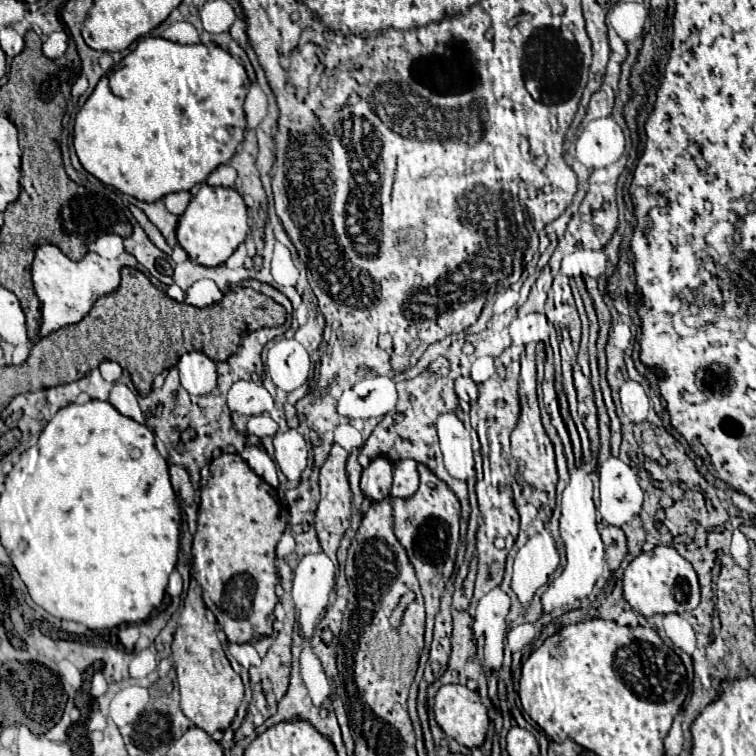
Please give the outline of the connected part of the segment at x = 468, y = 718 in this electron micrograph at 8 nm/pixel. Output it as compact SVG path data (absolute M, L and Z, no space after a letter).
M466 685L440 687L434 699L434 717L448 737L468 749L484 743L490 725L480 695Z

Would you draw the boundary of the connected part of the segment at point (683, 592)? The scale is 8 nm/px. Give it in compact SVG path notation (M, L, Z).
M654 547L650 553L640 553L624 571L624 599L644 617L662 613L686 613L698 607L700 603L700 587L698 577L692 565L678 555L674 547Z

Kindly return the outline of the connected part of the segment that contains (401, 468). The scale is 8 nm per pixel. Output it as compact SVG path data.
M412 459L400 461L394 467L394 483L392 483L392 497L410 499L418 491L418 471Z

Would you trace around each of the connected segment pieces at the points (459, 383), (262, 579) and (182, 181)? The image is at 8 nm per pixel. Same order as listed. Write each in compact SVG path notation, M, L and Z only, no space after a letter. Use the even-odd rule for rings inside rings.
M460 377L460 379L456 379L454 391L456 391L458 399L464 401L464 403L472 403L472 401L476 401L476 397L478 397L476 383L474 383L470 377Z
M224 453L208 465L208 477L200 485L202 503L198 507L197 529L192 545L192 573L204 591L204 603L214 613L220 629L230 643L250 643L258 637L272 635L274 607L278 597L274 593L278 579L274 567L274 547L282 537L286 523L280 519L280 501L276 489L268 487L248 463L236 453Z
M146 37L116 69L98 81L94 93L78 111L74 123L76 155L82 167L96 179L146 203L154 203L176 191L190 191L194 185L206 181L218 165L228 163L242 141L246 129L242 105L248 87L250 81L244 67L216 45L180 45L162 37Z

